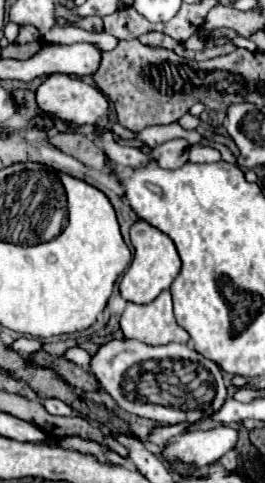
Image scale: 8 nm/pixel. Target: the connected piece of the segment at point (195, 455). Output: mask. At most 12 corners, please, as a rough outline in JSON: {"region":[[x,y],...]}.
{"region":[[228,426],[182,432],[162,456],[214,464],[238,440]]}

